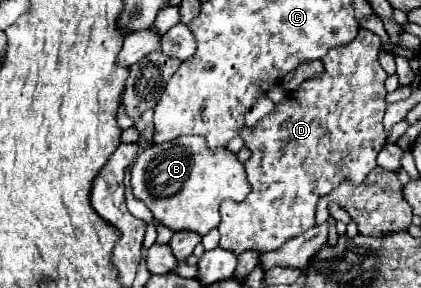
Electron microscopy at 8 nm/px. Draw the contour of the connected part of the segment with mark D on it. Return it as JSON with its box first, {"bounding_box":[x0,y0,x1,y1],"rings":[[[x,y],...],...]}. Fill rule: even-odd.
{"bounding_box":[218,29,386,255],"rings":[[[360,29],[356,39],[344,47],[330,49],[324,57],[324,73],[320,77],[306,79],[296,91],[284,97],[276,109],[262,117],[254,127],[242,127],[240,137],[244,147],[250,149],[250,159],[244,163],[248,183],[252,191],[240,203],[226,201],[220,205],[222,221],[218,231],[222,235],[220,247],[240,255],[244,251],[268,253],[276,251],[294,235],[308,231],[316,225],[316,205],[318,199],[334,191],[342,181],[350,185],[360,185],[366,175],[376,167],[376,155],[386,143],[386,133],[382,127],[382,117],[386,111],[386,71],[378,63],[382,51],[382,41],[376,33]]]}

